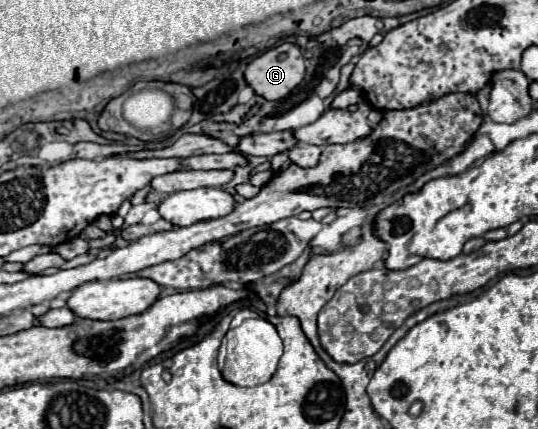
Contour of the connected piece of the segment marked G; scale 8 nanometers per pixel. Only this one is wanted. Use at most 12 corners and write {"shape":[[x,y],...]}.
{"shape":[[282,42],[246,66],[266,100],[288,96],[304,78],[300,48]]}

